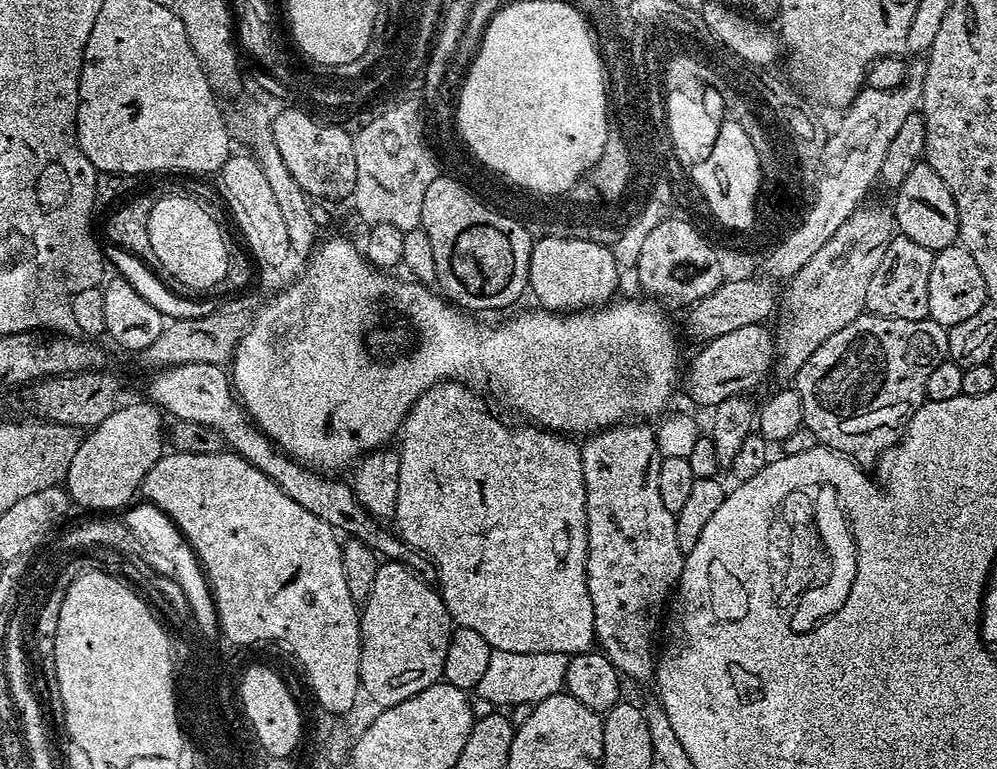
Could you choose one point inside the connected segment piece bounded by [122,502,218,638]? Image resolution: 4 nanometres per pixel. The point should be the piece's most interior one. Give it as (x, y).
(169, 554)

